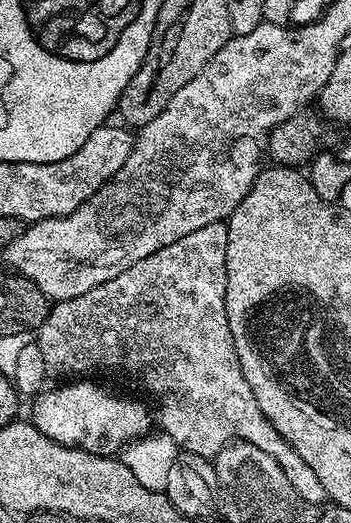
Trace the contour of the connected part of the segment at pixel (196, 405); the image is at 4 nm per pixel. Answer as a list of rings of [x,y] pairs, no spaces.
[[[216,221],[215,223],[207,223],[207,227],[199,227],[199,231],[191,231],[191,235],[183,235],[183,239],[147,255],[147,259],[139,259],[139,263],[135,263],[131,267],[127,267],[127,271],[115,275],[115,279],[107,279],[107,283],[103,283],[99,287],[91,287],[91,291],[87,291],[75,299],[56,302],[50,308],[47,319],[41,324],[41,328],[36,330],[36,343],[39,351],[43,351],[43,359],[47,363],[50,374],[57,376],[58,373],[61,379],[89,379],[97,375],[93,373],[109,373],[112,369],[122,369],[123,372],[138,377],[142,387],[153,396],[153,401],[157,404],[155,421],[156,424],[157,421],[161,424],[160,432],[173,440],[177,444],[178,450],[212,459],[216,457],[217,452],[224,445],[231,445],[234,441],[246,441],[259,447],[259,451],[267,451],[267,455],[271,455],[271,459],[275,459],[275,463],[279,463],[279,467],[283,467],[283,475],[287,475],[291,487],[295,487],[295,491],[306,506],[317,504],[320,506],[326,500],[326,496],[323,483],[319,483],[319,475],[315,475],[315,471],[311,471],[311,467],[307,467],[307,463],[303,463],[303,459],[299,459],[299,453],[295,451],[295,447],[291,447],[291,443],[287,443],[287,439],[283,439],[283,435],[279,435],[279,431],[275,431],[275,427],[265,418],[247,379],[243,375],[243,371],[239,367],[239,355],[235,351],[235,343],[231,339],[231,327],[227,323],[226,291],[227,224],[225,221]]]

